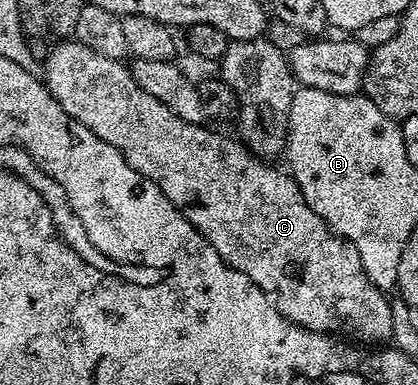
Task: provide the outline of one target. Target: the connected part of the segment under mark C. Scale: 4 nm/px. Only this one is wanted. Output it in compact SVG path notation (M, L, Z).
M63 38L56 44L59 45L48 54L47 61L45 59L42 61L41 79L47 85L49 94L61 106L61 110L65 110L65 114L69 114L69 118L77 118L77 122L81 122L81 126L93 130L93 134L97 134L97 138L109 142L109 146L118 148L125 158L125 162L129 166L133 166L133 170L137 170L137 174L154 180L156 186L165 194L165 198L169 198L169 202L173 202L175 209L209 241L213 250L217 250L217 254L221 254L225 263L241 270L241 274L248 276L262 292L266 292L268 296L274 299L275 307L286 320L292 320L294 324L300 324L302 328L307 328L310 332L326 332L338 334L340 337L347 336L343 338L350 338L352 341L362 342L367 346L382 345L379 344L382 340L390 338L391 331L395 328L395 316L391 313L391 304L386 300L385 292L363 272L361 255L357 252L356 246L332 231L330 225L313 212L292 175L284 171L283 168L281 170L274 168L271 164L266 164L263 161L266 159L260 158L250 148L240 143L238 139L232 138L230 140L229 137L222 136L219 132L210 132L207 126L203 124L190 124L177 118L177 114L173 110L169 110L169 106L165 106L165 102L157 102L157 98L153 98L153 94L145 94L145 90L141 90L141 86L137 86L130 67L123 60L105 58L101 54L97 54L97 50L89 50L89 46L85 46L81 41L74 38Z

